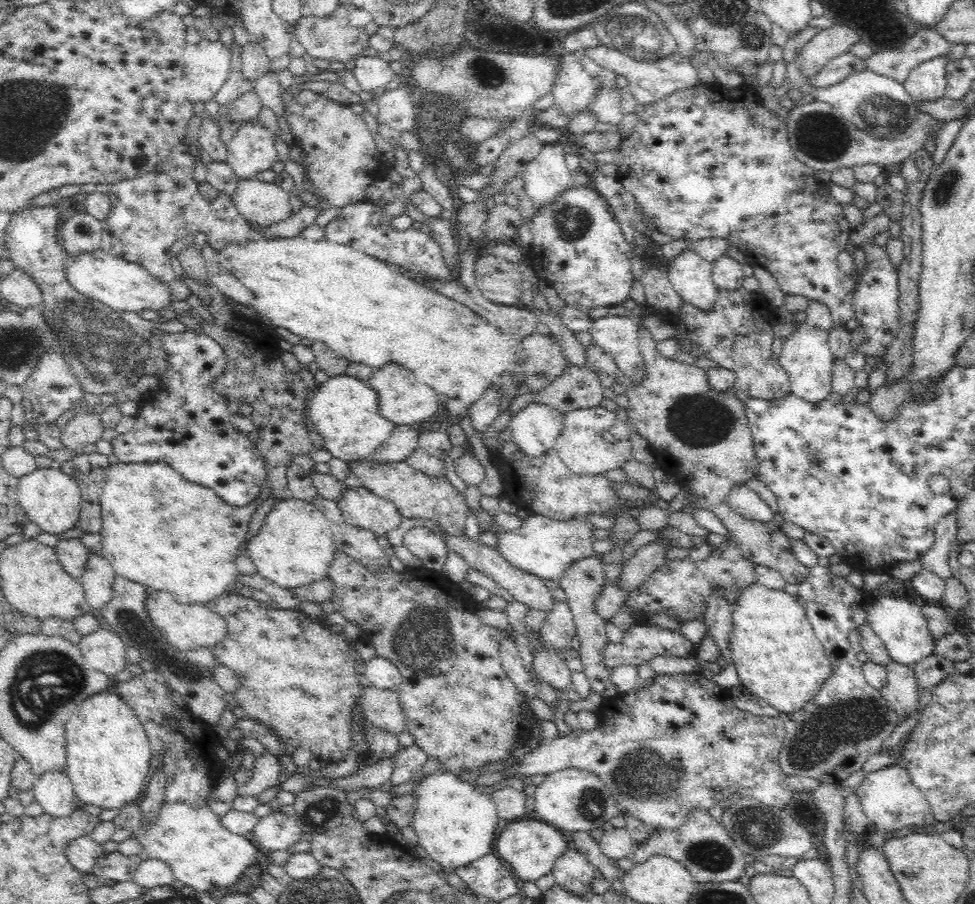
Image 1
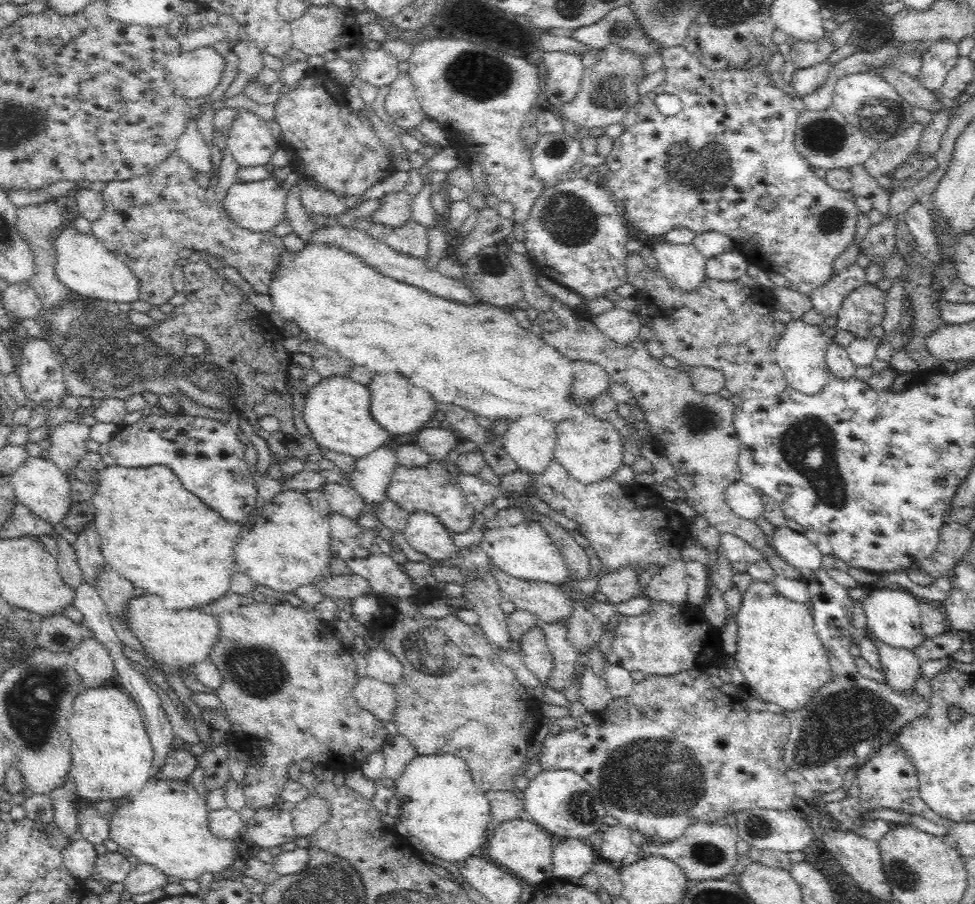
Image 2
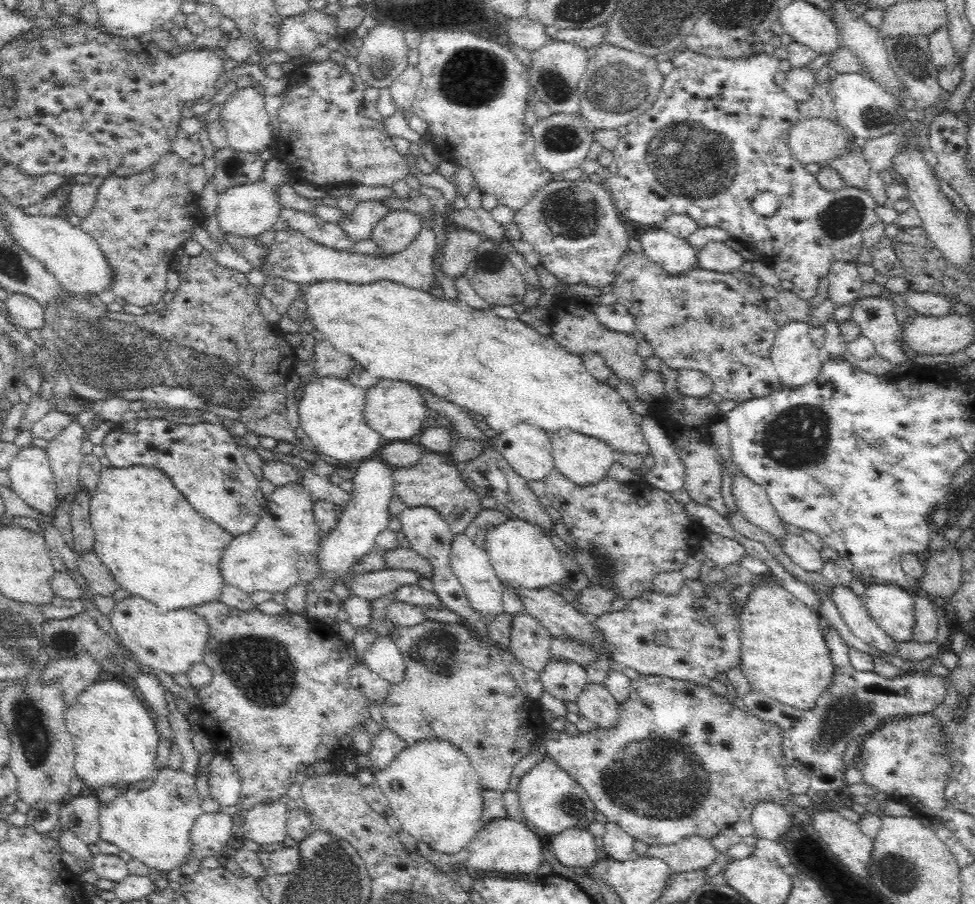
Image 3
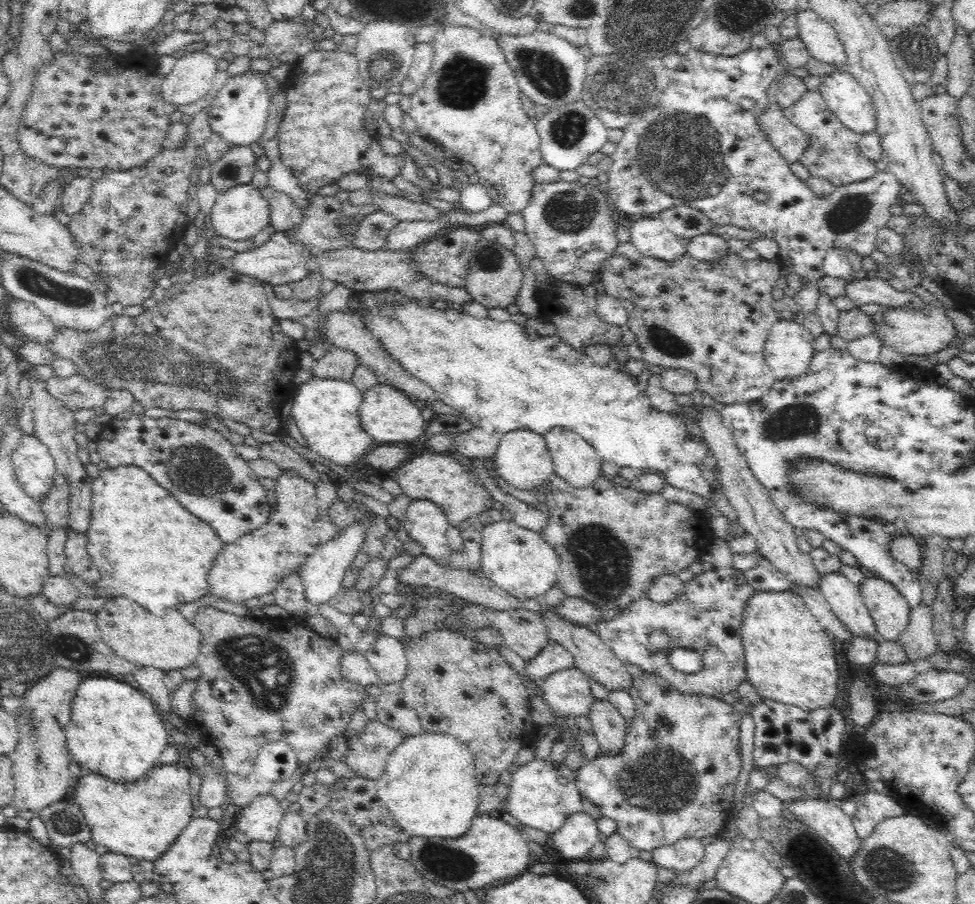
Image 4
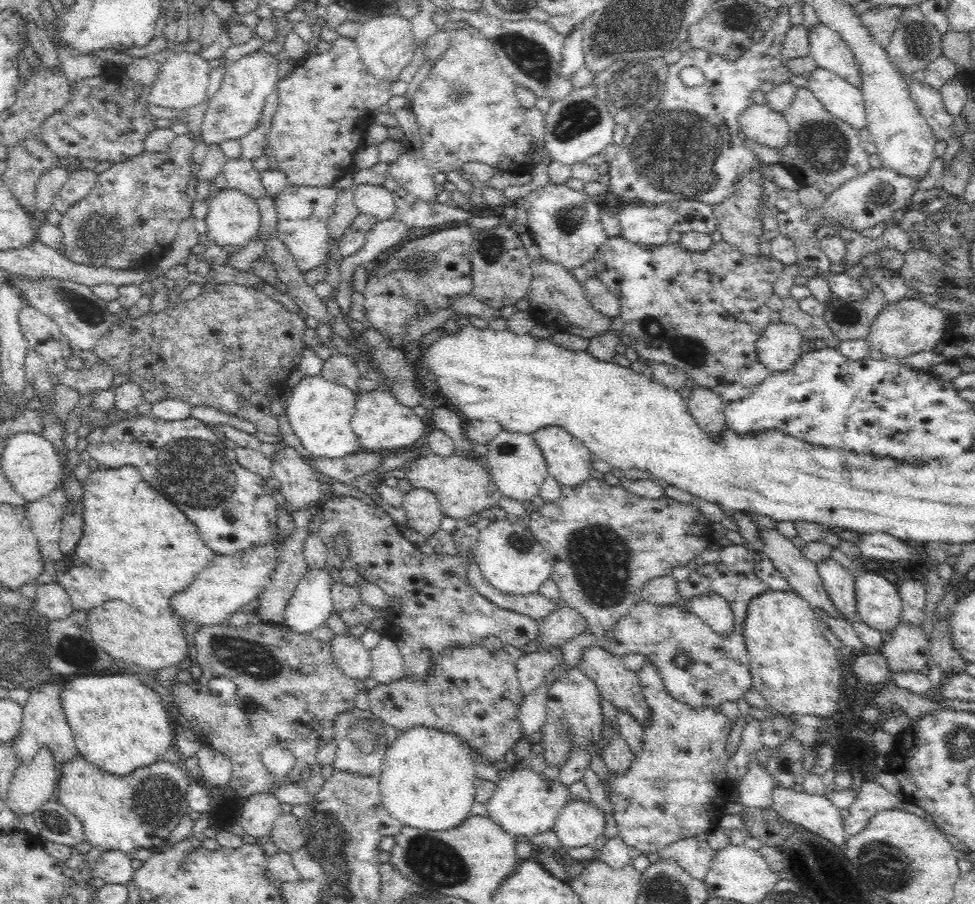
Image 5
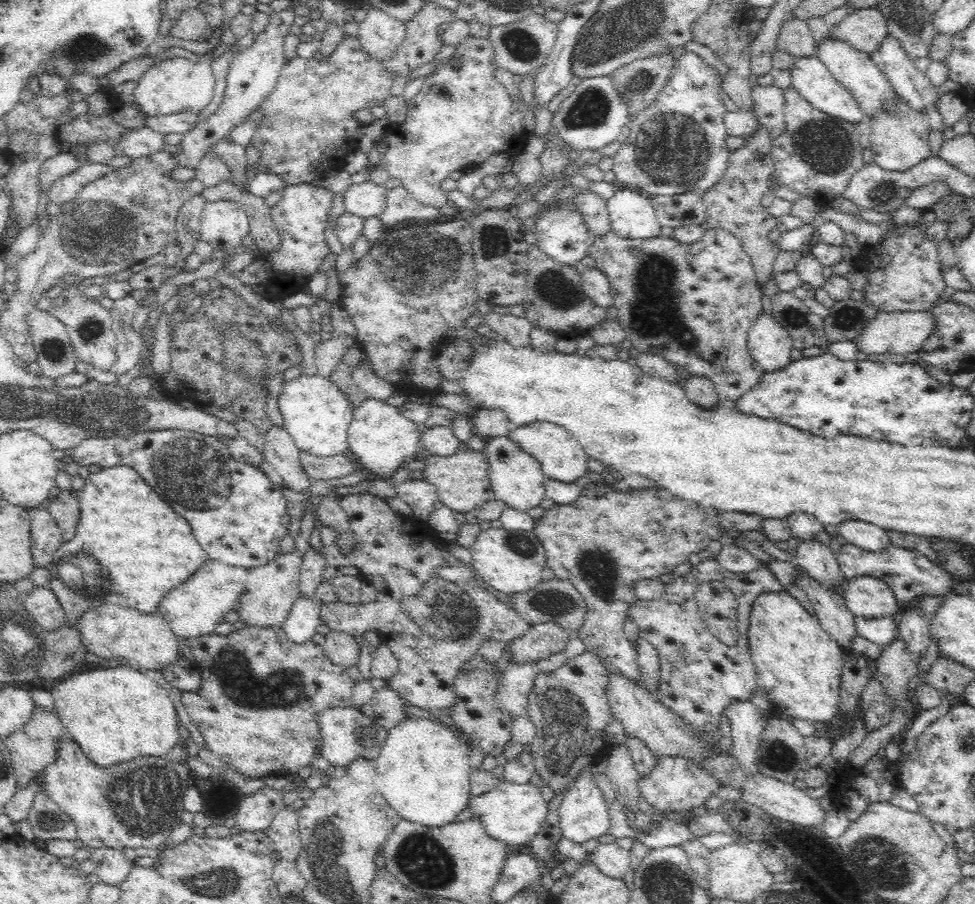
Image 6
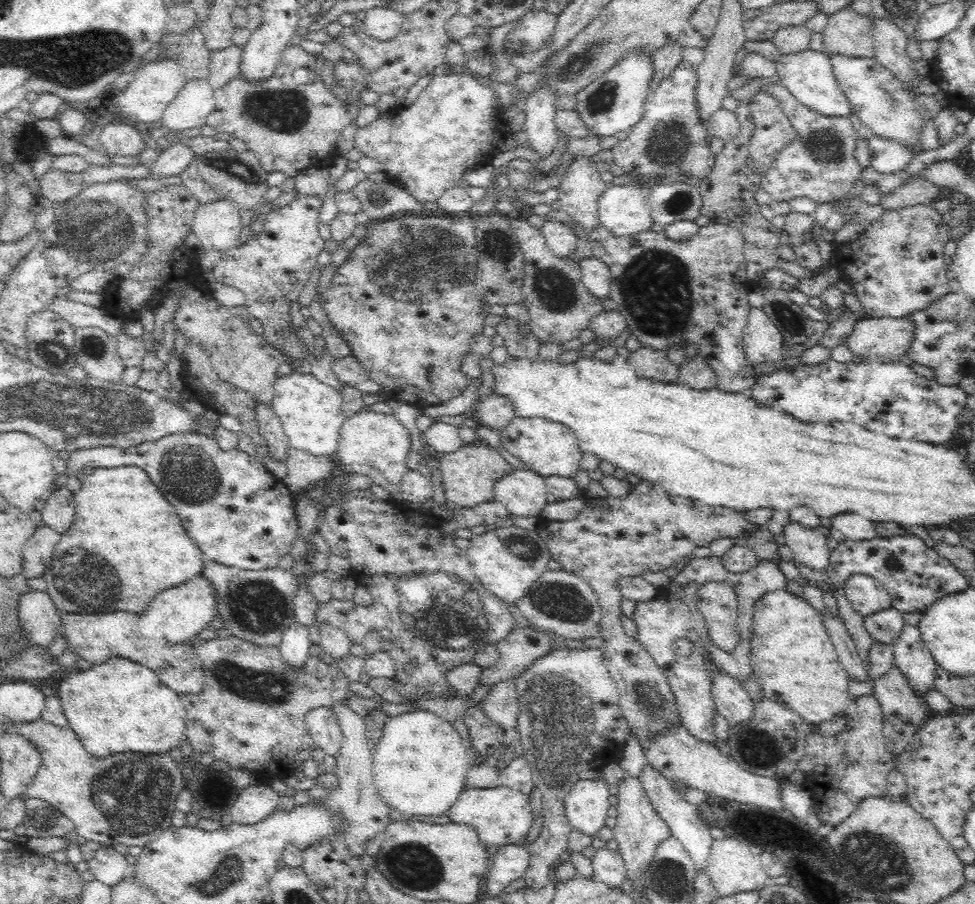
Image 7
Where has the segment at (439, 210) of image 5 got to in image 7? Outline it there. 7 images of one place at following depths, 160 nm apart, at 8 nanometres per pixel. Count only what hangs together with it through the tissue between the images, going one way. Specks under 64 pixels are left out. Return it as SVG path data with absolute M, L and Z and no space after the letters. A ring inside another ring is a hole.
M366 178L352 187L350 193L360 202L360 210L375 221L404 214L416 215L424 209L420 201L396 186L393 180L376 182Z

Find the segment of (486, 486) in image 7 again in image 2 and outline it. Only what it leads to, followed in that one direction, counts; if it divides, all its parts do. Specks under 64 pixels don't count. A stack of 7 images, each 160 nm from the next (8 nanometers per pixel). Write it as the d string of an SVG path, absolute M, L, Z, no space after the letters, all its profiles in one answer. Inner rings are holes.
M431 460L427 466L419 468L397 465L392 484L388 488L388 499L396 502L409 514L419 511L432 514L450 534L468 532L474 526L476 510L466 499L454 473L438 461Z

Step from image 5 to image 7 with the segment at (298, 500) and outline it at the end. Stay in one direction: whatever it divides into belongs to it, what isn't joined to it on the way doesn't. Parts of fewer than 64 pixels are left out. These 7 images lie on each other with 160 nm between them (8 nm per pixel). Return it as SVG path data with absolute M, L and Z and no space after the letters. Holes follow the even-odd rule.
M259 400L256 401L254 418L258 423L259 434L264 437L272 458L286 461L289 440L273 408Z

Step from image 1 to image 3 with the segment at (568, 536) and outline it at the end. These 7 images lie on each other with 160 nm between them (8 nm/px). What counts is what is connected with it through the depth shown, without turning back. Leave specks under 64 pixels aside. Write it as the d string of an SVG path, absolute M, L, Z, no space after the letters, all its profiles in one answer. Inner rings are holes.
M509 519L486 533L483 549L498 581L517 590L542 590L569 576L564 568L564 550L552 544L541 528L521 519Z

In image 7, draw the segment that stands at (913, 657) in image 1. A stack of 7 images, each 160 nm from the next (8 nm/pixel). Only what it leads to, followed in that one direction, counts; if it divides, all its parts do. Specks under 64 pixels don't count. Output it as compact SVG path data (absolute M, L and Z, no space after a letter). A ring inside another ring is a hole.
M851 574L843 589L851 606L864 617L891 607L892 597L866 574Z

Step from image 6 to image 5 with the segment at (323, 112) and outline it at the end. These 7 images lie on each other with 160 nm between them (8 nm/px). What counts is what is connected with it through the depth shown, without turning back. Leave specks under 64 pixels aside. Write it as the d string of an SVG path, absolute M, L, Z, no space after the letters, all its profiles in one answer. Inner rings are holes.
M340 36L331 45L324 54L315 53L299 61L294 70L276 84L278 108L271 120L270 130L264 134L264 155L270 169L286 175L288 185L330 187L336 180L349 174L354 150L364 145L361 135L365 133L366 122L362 120L368 115L365 111L378 111L382 104L395 101L392 82L380 80L369 72L354 39Z

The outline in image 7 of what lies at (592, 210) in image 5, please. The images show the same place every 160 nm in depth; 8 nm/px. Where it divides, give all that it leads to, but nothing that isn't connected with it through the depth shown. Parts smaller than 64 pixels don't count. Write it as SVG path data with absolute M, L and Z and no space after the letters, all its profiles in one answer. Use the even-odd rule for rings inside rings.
M548 218L541 226L540 231L546 239L547 247L558 258L567 258L576 249L577 236L570 224Z

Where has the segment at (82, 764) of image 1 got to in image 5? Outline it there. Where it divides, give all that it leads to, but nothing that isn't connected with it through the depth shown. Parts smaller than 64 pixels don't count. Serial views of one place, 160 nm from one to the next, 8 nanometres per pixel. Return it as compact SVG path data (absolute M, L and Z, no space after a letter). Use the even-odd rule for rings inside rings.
M134 673L66 678L60 690L60 704L64 717L73 729L79 754L96 767L112 774L124 776L138 766L148 766L160 760L162 755L175 745L175 721L170 717L165 702L150 684Z

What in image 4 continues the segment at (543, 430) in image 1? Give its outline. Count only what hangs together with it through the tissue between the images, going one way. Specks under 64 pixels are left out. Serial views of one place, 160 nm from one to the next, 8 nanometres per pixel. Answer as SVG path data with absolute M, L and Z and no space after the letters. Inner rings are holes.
M515 430L500 436L500 441L496 453L492 457L495 463L494 474L500 477L501 481L509 487L518 490L537 492L539 488L548 481L553 474L553 463L551 455L548 453L548 447L545 444L543 435L536 434L528 430Z

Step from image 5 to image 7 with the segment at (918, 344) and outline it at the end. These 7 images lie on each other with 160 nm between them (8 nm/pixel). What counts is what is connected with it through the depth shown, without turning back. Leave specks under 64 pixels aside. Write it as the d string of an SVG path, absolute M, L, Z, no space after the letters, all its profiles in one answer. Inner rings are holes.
M865 316L854 324L852 334L845 340L845 345L856 356L868 354L906 354L914 338L914 325L908 317L870 318Z

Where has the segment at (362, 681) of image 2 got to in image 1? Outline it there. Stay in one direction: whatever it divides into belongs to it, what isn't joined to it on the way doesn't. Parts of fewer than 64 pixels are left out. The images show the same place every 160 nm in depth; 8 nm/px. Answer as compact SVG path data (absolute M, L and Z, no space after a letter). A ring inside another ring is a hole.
M364 687L360 696L362 715L378 729L397 735L407 732L404 713L395 689Z

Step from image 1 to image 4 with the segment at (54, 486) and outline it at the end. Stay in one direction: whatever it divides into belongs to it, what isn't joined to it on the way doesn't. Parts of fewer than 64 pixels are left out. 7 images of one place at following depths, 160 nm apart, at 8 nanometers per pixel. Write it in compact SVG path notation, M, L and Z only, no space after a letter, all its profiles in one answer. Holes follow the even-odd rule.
M23 434L13 451L12 465L22 489L39 503L48 495L58 476L49 448L33 434Z

